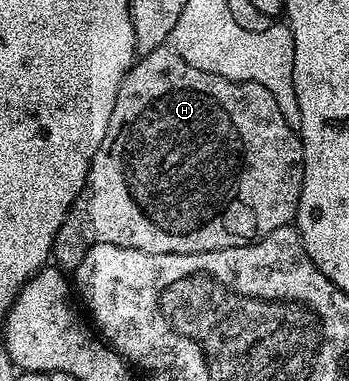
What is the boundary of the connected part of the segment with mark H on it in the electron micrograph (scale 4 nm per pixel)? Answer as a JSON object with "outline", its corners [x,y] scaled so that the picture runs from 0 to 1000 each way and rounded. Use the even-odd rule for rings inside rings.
{"outline":[[[481,118],[438,134],[415,134],[381,163],[378,178],[367,184],[367,197],[338,234],[338,257],[327,265],[327,286],[315,297],[315,328],[304,339],[304,360],[292,360],[292,381],[281,381],[281,402],[269,402],[269,423],[258,433],[252,480],[178,580],[149,635],[149,669],[175,703],[215,706],[252,672],[255,654],[284,638],[407,654],[444,669],[453,664],[542,669],[582,659],[702,648],[785,612],[785,601],[828,593],[845,577],[865,507],[868,462],[871,386],[860,375],[860,357],[842,341],[840,325],[828,323],[822,307],[797,286],[762,234],[751,234],[736,218],[670,218],[662,207],[639,207],[613,192],[556,181],[556,171],[521,160],[513,139]]]}

